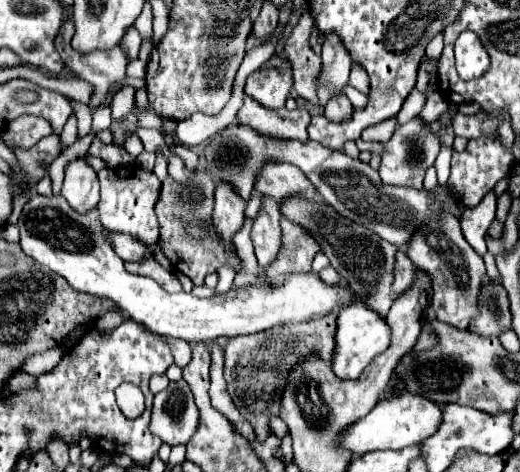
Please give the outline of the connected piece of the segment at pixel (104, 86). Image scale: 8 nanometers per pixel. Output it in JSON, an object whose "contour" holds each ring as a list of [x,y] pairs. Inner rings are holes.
{"contour":[[[64,18],[64,24],[60,26],[58,36],[54,38],[54,46],[60,58],[64,60],[66,68],[70,68],[78,78],[96,86],[96,94],[90,104],[90,110],[94,110],[114,82],[128,84],[126,78],[128,58],[120,46],[116,46],[116,50],[106,50],[106,52],[98,50],[92,54],[76,54],[76,50],[72,50],[70,46],[72,34],[74,34],[74,24],[72,20]]]}

